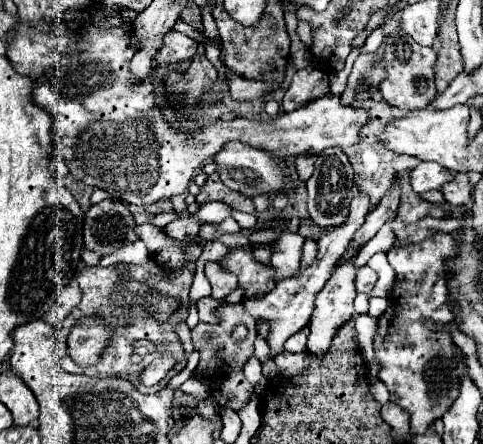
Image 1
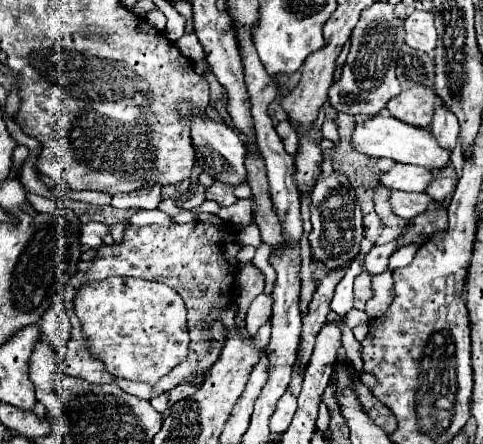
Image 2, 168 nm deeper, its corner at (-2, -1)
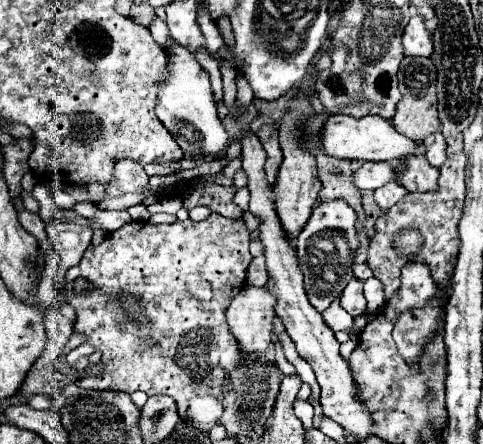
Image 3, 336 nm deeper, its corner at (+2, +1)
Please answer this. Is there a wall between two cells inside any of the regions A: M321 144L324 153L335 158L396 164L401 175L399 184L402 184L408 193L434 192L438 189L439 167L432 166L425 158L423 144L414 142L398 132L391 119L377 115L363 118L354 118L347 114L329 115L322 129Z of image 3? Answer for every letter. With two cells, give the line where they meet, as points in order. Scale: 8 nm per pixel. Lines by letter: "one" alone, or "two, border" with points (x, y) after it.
A: two, border (424, 155), (417, 152), (396, 164)

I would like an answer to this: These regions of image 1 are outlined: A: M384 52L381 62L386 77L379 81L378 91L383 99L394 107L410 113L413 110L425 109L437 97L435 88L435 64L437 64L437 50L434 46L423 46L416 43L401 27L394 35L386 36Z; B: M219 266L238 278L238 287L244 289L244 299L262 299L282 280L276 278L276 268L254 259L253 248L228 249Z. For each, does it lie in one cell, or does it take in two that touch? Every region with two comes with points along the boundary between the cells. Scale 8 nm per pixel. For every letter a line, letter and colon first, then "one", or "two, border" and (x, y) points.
A: one
B: one

